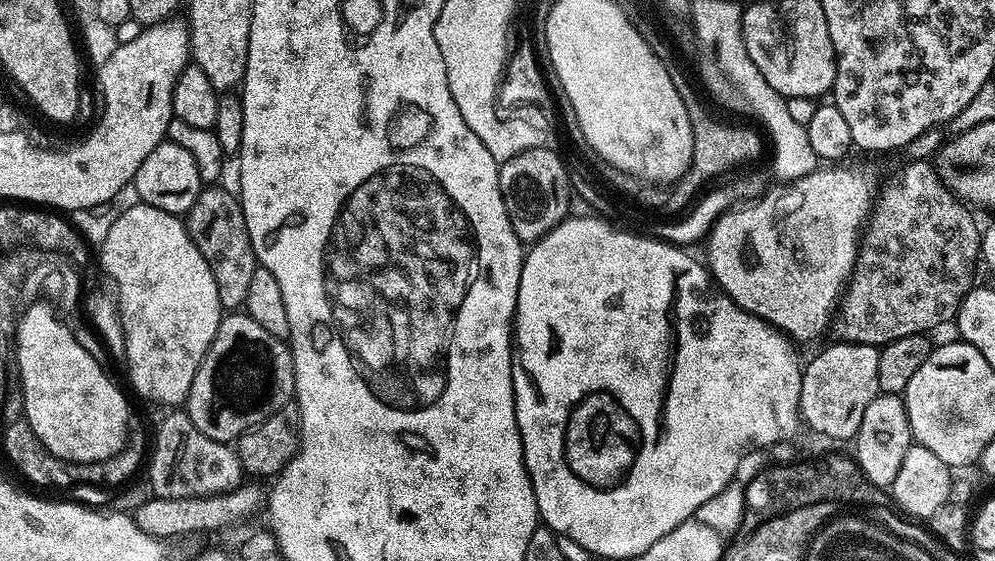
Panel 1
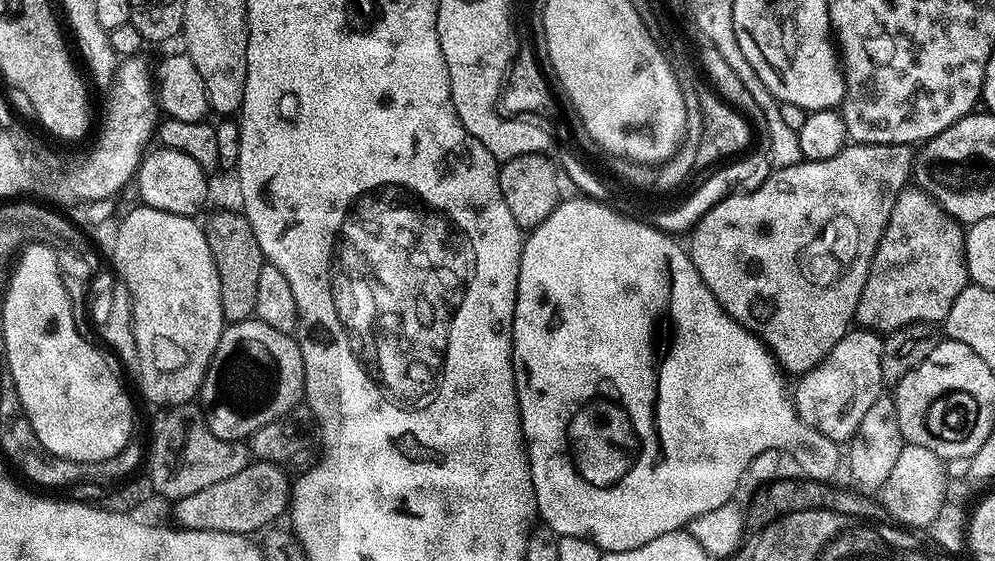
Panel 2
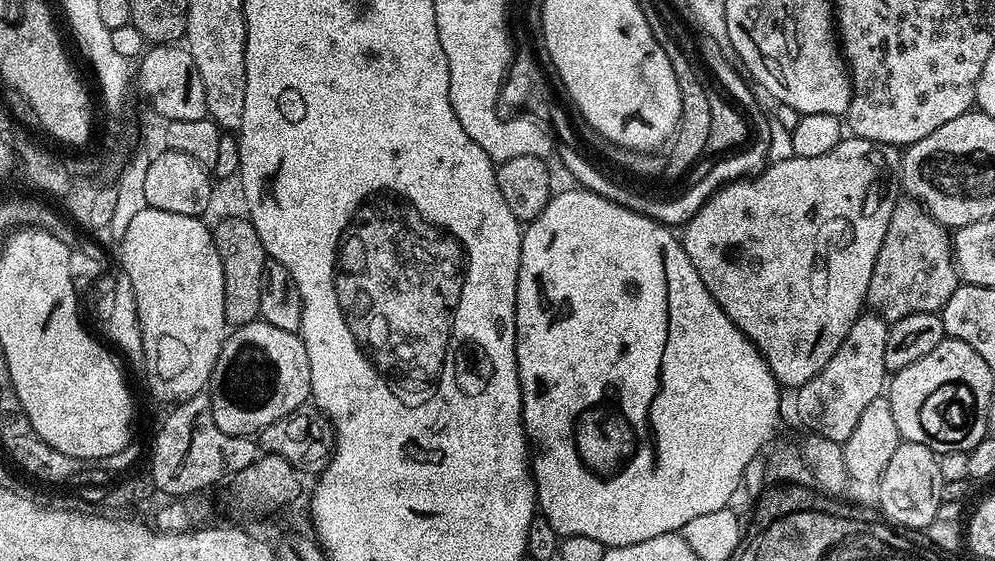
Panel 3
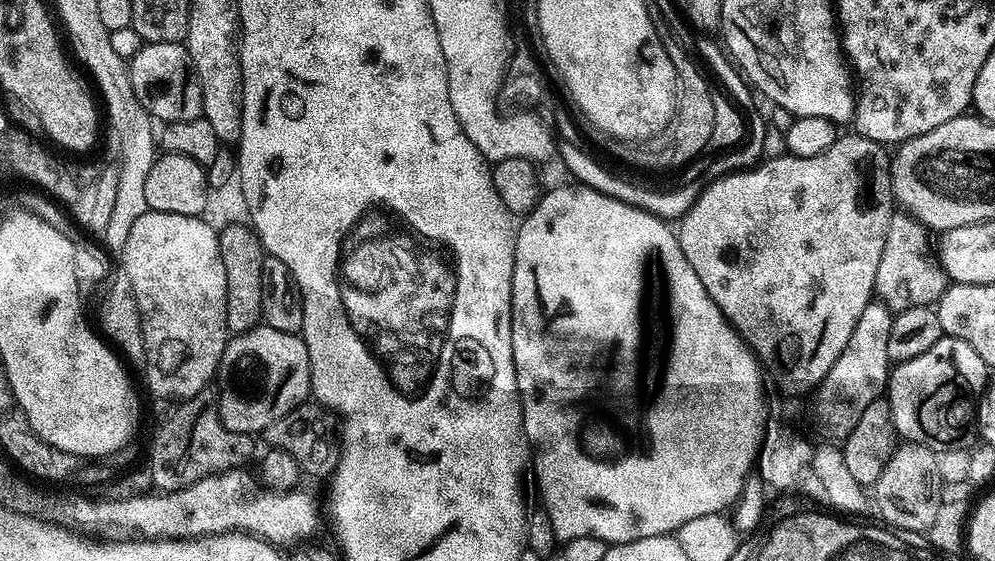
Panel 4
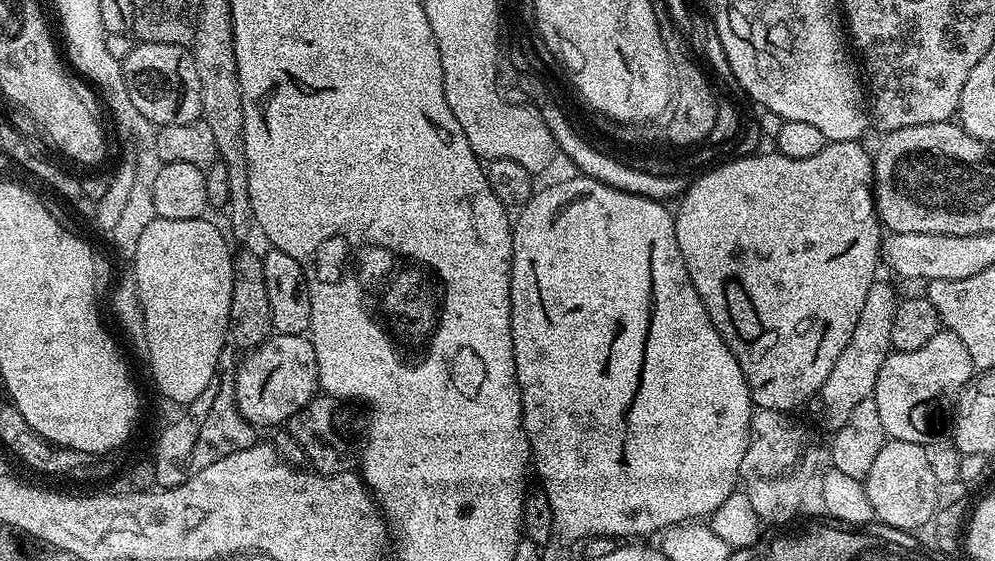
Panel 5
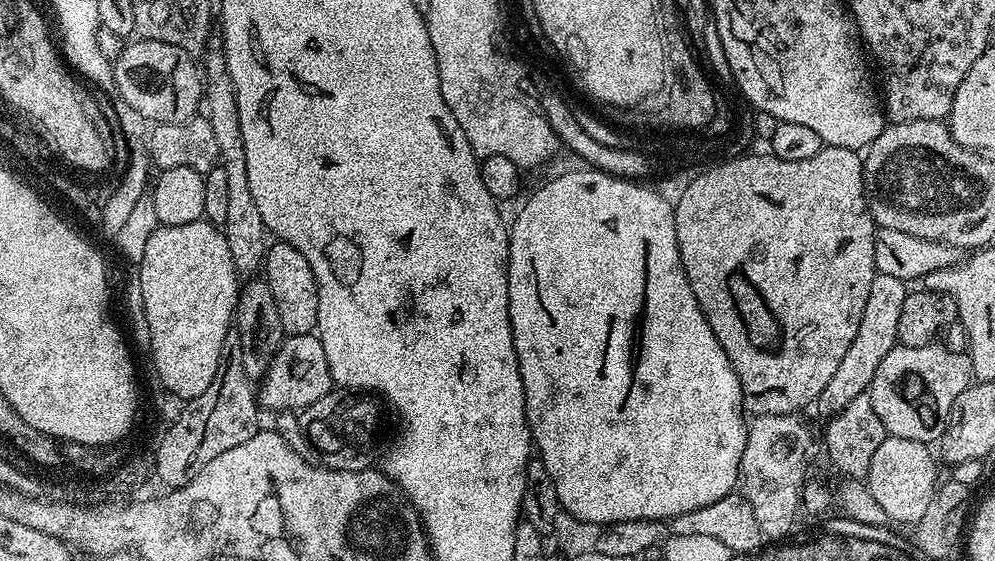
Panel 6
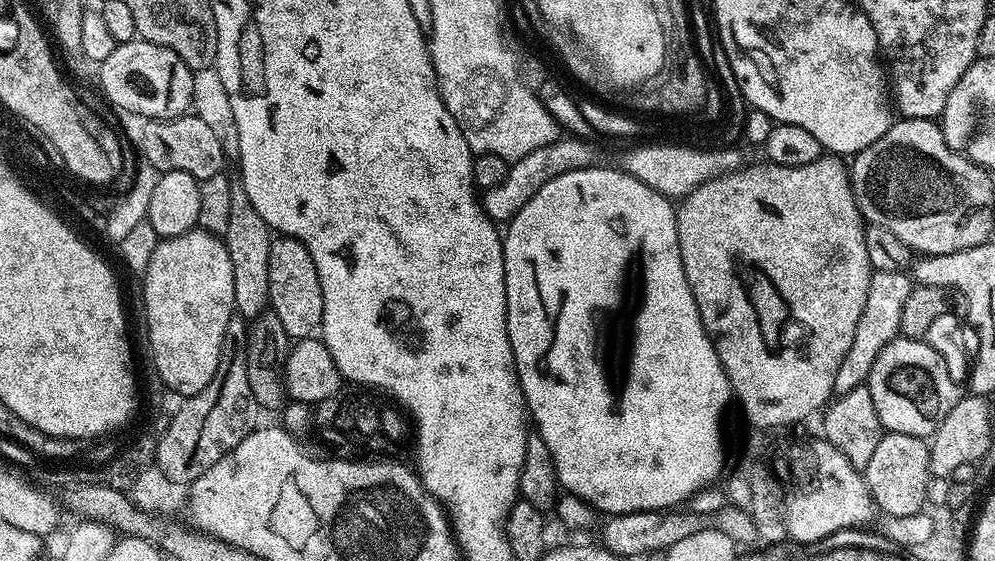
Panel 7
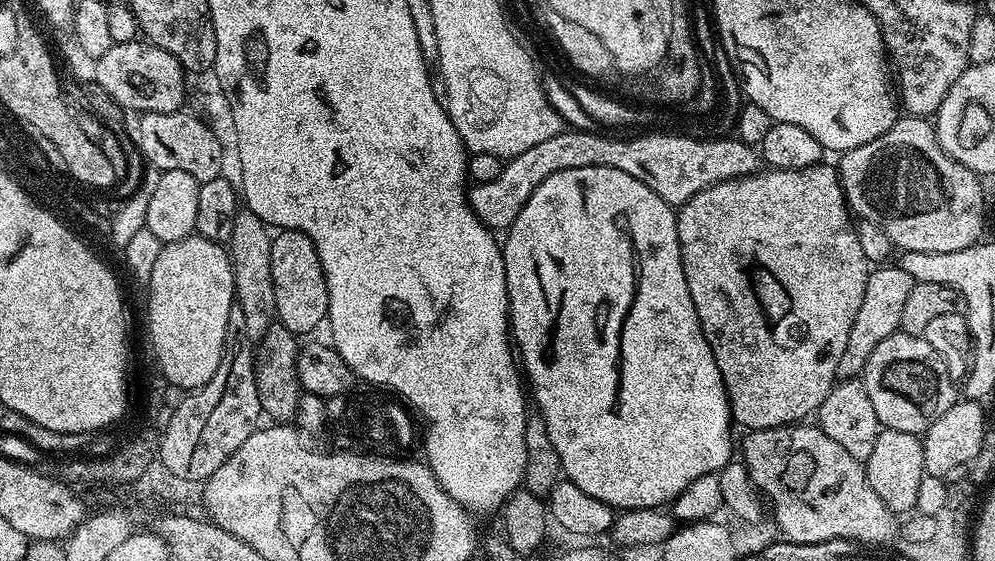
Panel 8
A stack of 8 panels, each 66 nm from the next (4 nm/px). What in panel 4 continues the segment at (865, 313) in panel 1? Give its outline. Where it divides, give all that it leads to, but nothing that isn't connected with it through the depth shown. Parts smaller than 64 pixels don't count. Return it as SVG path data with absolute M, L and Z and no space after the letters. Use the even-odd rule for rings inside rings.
M906 214L893 215L888 223L888 233L886 234L886 246L882 250L882 262L878 262L878 274L876 275L876 291L879 303L892 309L893 313L902 310L910 310L914 306L932 306L939 300L946 287L946 277L944 269L937 263L932 263L926 258L926 246L928 244L929 233L923 224L912 219Z

